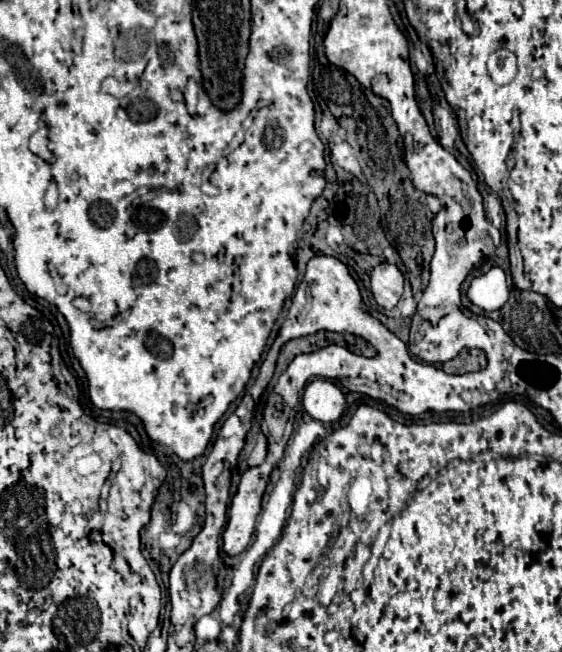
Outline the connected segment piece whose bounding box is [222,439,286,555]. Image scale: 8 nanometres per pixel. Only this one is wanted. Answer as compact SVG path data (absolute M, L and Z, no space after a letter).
M270 439L270 445L268 445L268 455L266 455L266 461L258 467L250 467L242 479L240 479L240 485L238 485L238 491L230 503L230 513L228 513L228 523L226 523L226 529L224 529L224 553L228 555L238 555L242 553L250 539L252 539L252 533L254 533L254 525L256 525L256 517L260 513L260 501L262 501L262 495L264 495L264 489L268 485L268 479L270 479L270 473L272 469L276 467L276 463L282 459L284 455L284 439L282 441L274 441Z

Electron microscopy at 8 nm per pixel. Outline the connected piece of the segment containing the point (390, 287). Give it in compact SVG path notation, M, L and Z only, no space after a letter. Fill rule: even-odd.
M390 263L378 265L372 271L370 281L372 281L372 287L370 287L372 295L380 307L392 309L400 301L404 291L404 277L396 265L390 265Z

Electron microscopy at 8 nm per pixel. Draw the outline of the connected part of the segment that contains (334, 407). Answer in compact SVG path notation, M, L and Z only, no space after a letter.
M314 379L306 387L306 411L318 421L338 421L344 411L344 395L332 381Z

